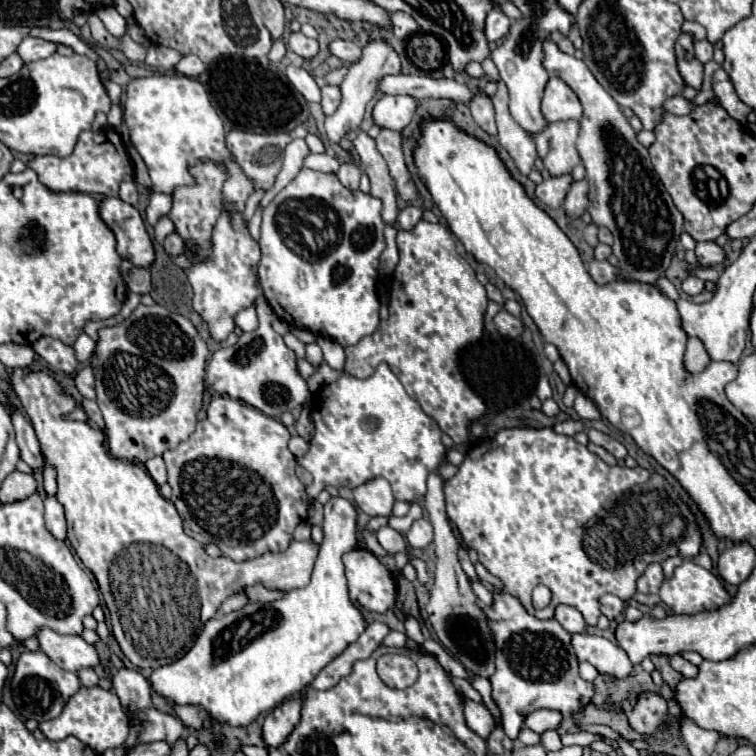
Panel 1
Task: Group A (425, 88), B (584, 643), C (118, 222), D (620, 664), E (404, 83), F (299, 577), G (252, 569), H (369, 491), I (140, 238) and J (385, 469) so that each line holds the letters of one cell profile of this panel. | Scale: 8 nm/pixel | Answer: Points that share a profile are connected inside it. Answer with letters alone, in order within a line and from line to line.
A E
B D
C I
F G
H
J

